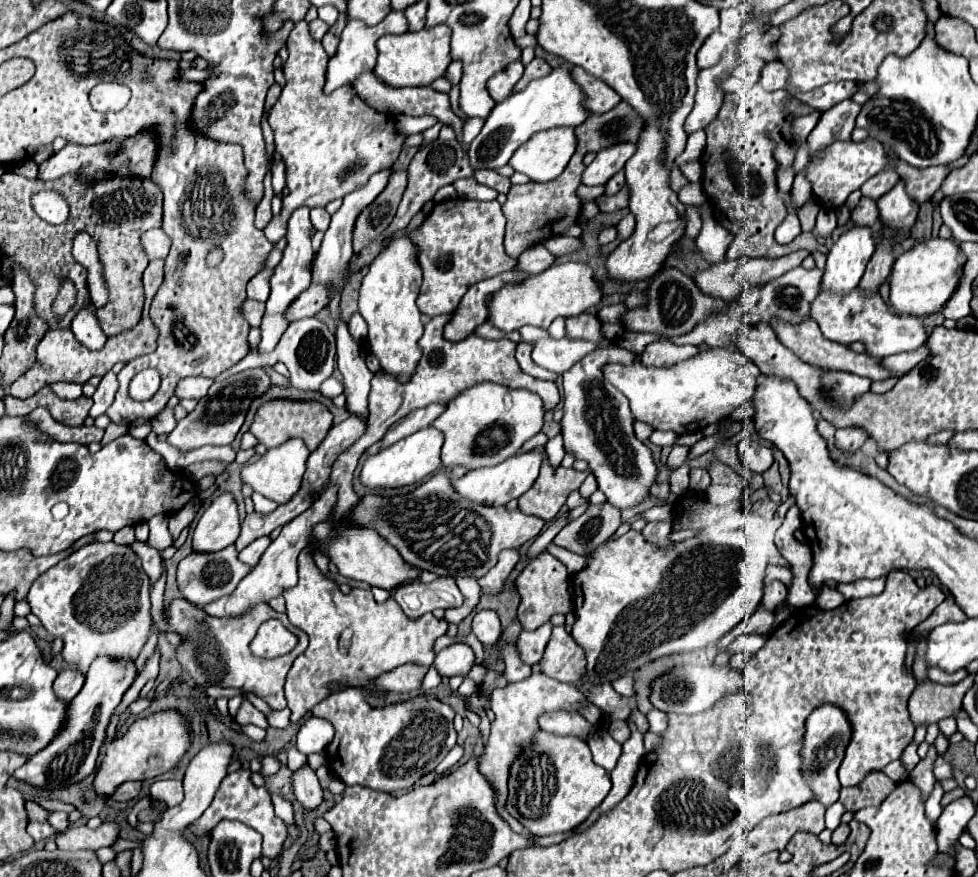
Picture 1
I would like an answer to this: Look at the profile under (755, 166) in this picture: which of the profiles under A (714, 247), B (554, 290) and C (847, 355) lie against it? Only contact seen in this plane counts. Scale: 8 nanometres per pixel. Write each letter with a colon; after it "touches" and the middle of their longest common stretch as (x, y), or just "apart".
A: touches (724, 228)
B: apart
C: apart

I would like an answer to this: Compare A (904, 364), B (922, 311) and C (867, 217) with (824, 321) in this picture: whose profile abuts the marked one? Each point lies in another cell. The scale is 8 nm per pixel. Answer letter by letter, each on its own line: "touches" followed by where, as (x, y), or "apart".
A: touches (903, 352)
B: touches (904, 315)
C: apart

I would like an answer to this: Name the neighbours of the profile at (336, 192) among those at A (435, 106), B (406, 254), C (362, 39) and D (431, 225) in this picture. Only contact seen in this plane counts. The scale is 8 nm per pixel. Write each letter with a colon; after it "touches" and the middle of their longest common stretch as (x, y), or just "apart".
A: touches (369, 104)
B: apart
C: touches (324, 81)
D: apart

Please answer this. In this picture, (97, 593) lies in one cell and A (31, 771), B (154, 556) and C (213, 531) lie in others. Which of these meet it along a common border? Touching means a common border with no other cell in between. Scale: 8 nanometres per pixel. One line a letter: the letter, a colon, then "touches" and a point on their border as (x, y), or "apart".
A: touches (107, 656)
B: touches (141, 564)
C: apart

